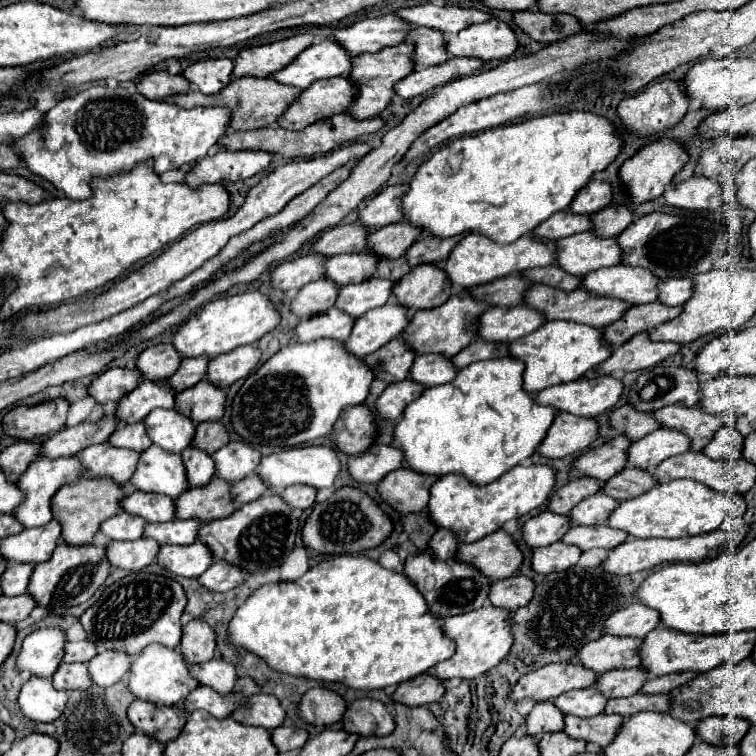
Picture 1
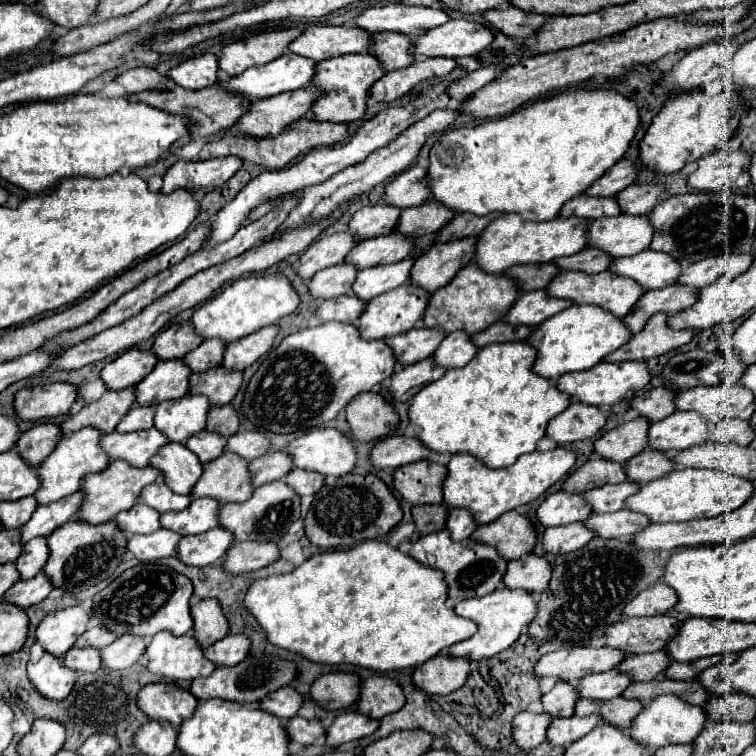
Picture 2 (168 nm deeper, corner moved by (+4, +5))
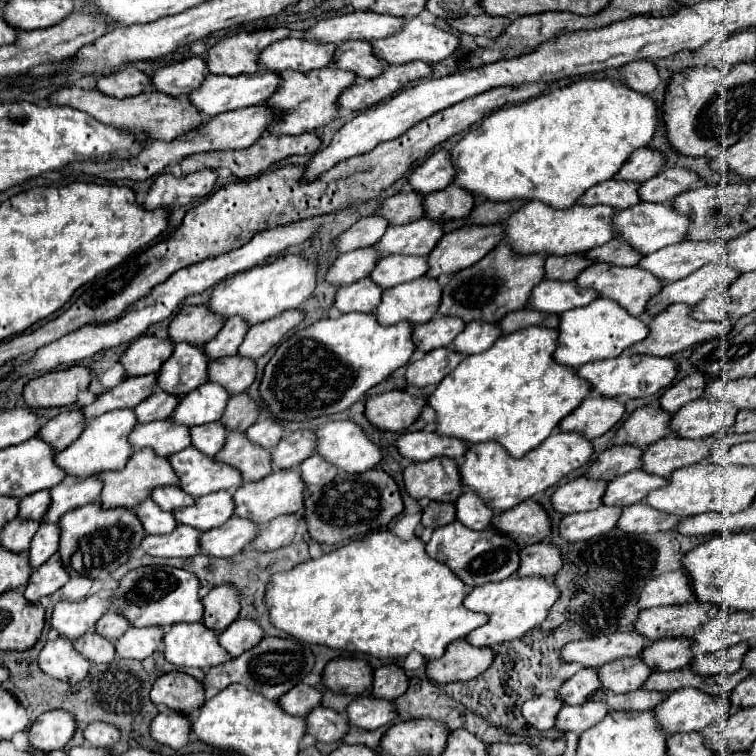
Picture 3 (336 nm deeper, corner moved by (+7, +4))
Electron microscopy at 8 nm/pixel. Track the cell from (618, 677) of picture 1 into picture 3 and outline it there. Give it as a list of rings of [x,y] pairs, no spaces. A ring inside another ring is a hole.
[[[673,637],[673,639],[659,639],[653,641],[643,653],[645,661],[653,671],[673,671],[689,667],[693,661],[693,641],[687,637]]]

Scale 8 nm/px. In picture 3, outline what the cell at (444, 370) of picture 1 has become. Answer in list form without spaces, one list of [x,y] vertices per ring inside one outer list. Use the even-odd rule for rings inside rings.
[[[473,321],[467,323],[465,331],[461,335],[457,335],[457,339],[453,341],[453,347],[461,353],[473,355],[473,353],[483,353],[487,351],[499,337],[503,335],[503,331],[499,329],[497,323],[483,323],[483,321]]]

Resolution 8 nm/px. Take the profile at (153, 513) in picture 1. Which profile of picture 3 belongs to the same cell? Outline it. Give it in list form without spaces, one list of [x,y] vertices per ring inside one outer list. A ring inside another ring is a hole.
[[[171,485],[171,487],[155,487],[153,493],[151,493],[151,499],[163,511],[173,511],[173,509],[187,507],[187,505],[193,505],[195,503],[195,499],[189,493],[185,493],[181,487],[177,487],[177,485]]]

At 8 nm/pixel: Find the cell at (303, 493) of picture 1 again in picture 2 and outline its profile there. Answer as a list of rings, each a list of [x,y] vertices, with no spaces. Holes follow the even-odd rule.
[[[290,470],[290,474],[286,476],[286,484],[298,496],[308,496],[308,494],[316,494],[322,488],[324,476],[308,472],[308,470]]]

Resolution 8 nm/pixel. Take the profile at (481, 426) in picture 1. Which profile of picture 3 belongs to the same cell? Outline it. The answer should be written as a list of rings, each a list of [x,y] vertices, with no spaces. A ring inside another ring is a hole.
[[[531,325],[523,331],[503,335],[485,353],[469,355],[467,359],[463,359],[463,363],[455,371],[451,371],[427,399],[427,405],[433,407],[439,417],[437,433],[465,439],[469,443],[499,441],[513,457],[523,457],[527,451],[539,447],[561,423],[561,419],[577,409],[581,401],[591,393],[591,383],[581,379],[573,369],[553,359],[553,353],[557,349],[557,337],[559,329]]]

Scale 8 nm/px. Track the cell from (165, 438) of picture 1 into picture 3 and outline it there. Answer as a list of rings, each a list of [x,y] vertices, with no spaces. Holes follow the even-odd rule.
[[[205,383],[199,389],[187,393],[181,403],[177,405],[177,411],[173,411],[171,419],[183,425],[203,425],[211,421],[219,421],[229,401],[229,393],[219,383]]]

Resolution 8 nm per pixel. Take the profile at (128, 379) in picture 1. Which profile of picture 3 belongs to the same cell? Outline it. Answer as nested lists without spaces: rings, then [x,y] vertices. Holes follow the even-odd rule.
[[[141,335],[123,353],[121,363],[129,375],[157,373],[161,365],[171,357],[175,343],[171,339],[159,339],[155,335]]]

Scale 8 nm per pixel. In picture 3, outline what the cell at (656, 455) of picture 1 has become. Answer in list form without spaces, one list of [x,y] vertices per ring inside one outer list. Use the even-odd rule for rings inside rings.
[[[695,399],[673,413],[671,427],[675,435],[687,439],[703,439],[719,431],[729,431],[735,423],[735,415],[739,409],[731,403],[711,401],[711,399]]]

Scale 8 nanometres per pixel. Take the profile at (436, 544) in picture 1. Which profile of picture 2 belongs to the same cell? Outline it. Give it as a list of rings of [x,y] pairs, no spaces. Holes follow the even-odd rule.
[[[450,510],[446,528],[448,528],[452,540],[464,540],[476,530],[476,522],[474,522],[472,514],[468,514],[468,510]]]

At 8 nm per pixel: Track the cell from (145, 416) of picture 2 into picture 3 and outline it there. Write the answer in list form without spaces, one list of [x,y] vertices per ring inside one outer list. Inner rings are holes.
[[[157,391],[157,393],[149,395],[149,399],[145,399],[143,403],[139,403],[135,407],[135,415],[137,415],[139,423],[149,423],[155,419],[167,419],[175,411],[177,403],[179,403],[177,395]]]

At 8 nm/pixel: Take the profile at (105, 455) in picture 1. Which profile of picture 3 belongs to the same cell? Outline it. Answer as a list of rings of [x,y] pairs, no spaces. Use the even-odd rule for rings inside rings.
[[[163,419],[163,421],[149,421],[149,423],[139,423],[131,435],[129,441],[133,443],[135,449],[143,447],[153,447],[157,455],[173,455],[183,451],[185,447],[191,445],[191,435],[189,427],[175,423],[173,419]]]

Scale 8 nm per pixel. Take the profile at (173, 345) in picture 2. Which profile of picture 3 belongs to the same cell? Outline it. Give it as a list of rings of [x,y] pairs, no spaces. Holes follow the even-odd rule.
[[[183,305],[181,311],[175,315],[175,319],[169,325],[169,337],[173,343],[193,343],[193,345],[205,345],[211,341],[225,325],[225,319],[217,313],[213,313],[207,305]]]

